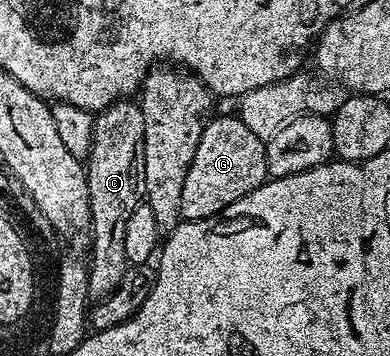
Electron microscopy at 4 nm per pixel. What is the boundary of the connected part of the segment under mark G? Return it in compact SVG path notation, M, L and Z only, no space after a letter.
M212 117L207 127L201 132L200 143L197 144L196 155L193 156L191 165L189 165L188 175L185 176L185 186L181 191L180 212L182 217L188 222L196 222L202 218L211 218L214 214L220 214L229 204L249 196L258 186L262 186L268 181L267 172L267 147L261 139L253 136L249 128L239 117L231 118Z

